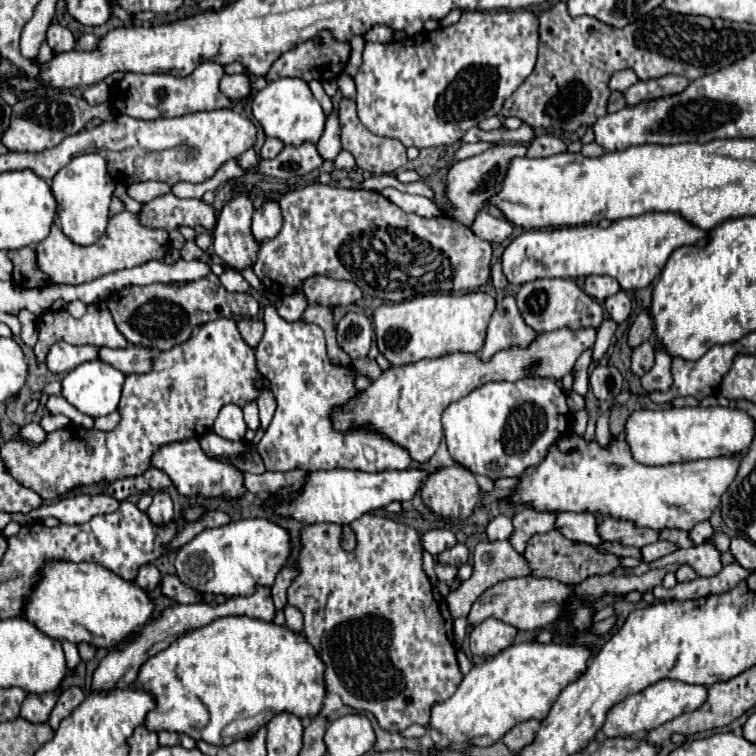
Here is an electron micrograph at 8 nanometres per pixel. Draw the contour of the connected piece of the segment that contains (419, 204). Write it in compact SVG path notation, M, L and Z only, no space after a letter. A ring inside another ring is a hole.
M386 187L382 189L382 195L388 197L394 205L398 205L402 211L406 213L416 213L420 217L438 217L442 215L440 207L436 203L432 203L430 199L422 197L422 195L410 195L410 193L402 193L398 189Z

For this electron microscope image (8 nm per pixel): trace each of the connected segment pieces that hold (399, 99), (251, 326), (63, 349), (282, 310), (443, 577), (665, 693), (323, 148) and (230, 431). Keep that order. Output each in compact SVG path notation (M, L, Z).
M518 9L517 11L464 11L460 21L444 27L444 29L436 29L436 31L422 31L414 37L406 37L400 41L390 41L390 43L372 43L366 41L364 47L364 55L362 55L362 65L354 77L356 81L356 103L358 103L358 117L360 121L376 135L380 137L390 137L390 139L398 139L404 145L416 145L418 149L424 147L440 147L440 145L454 145L456 141L462 139L462 135L478 125L482 119L486 117L494 117L500 115L504 101L518 89L518 85L532 73L534 63L536 63L536 53L538 53L538 15L526 9Z
M240 319L238 331L250 347L258 347L258 341L262 339L262 333L264 333L264 323L258 319Z
M58 341L50 349L48 359L46 359L46 365L48 365L48 369L52 373L68 373L74 367L78 367L80 363L100 359L98 351L100 351L100 347L96 347L96 345L74 347L74 345L66 343L66 341Z
M294 293L294 295L284 297L282 305L278 307L278 313L280 313L282 319L286 319L288 323L292 323L292 321L298 321L302 317L302 313L304 313L306 307L308 307L308 301L306 301L304 293Z
M436 561L436 575L438 575L438 579L440 581L444 581L444 583L448 583L452 589L456 589L458 587L458 583L454 581L454 577L456 577L456 567L452 567L452 565L442 565L440 561Z
M662 679L644 691L626 697L624 701L616 703L610 713L606 715L606 723L602 727L602 733L606 737L630 737L630 735L640 735L648 733L650 729L656 729L664 725L666 721L672 721L674 717L680 717L682 713L690 713L698 709L706 701L706 687L704 685L688 685L682 681L674 679Z
M332 113L328 119L326 119L326 127L324 127L324 133L318 141L318 153L324 161L334 161L336 155L342 151L342 143L340 143L340 125L338 125L338 117L336 113Z
M226 405L230 409L222 409L216 423L214 423L214 433L228 439L228 441L244 441L244 433L246 433L246 423L242 419L240 409L236 409L238 405Z

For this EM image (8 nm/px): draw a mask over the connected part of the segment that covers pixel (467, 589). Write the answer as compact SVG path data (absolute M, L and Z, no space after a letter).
M482 541L482 543L478 543L474 549L474 573L472 573L472 577L468 581L464 581L456 591L452 591L446 597L446 603L450 607L452 617L468 617L470 607L486 589L490 589L498 581L512 579L512 577L524 577L524 575L530 575L530 567L528 567L526 559L516 553L516 549L510 545L510 541Z

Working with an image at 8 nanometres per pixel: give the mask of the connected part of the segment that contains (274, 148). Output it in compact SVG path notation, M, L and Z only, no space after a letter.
M266 139L264 147L262 147L262 151L260 151L260 157L262 157L262 159L274 159L274 157L280 153L282 147L284 147L284 143L282 143L280 139Z

